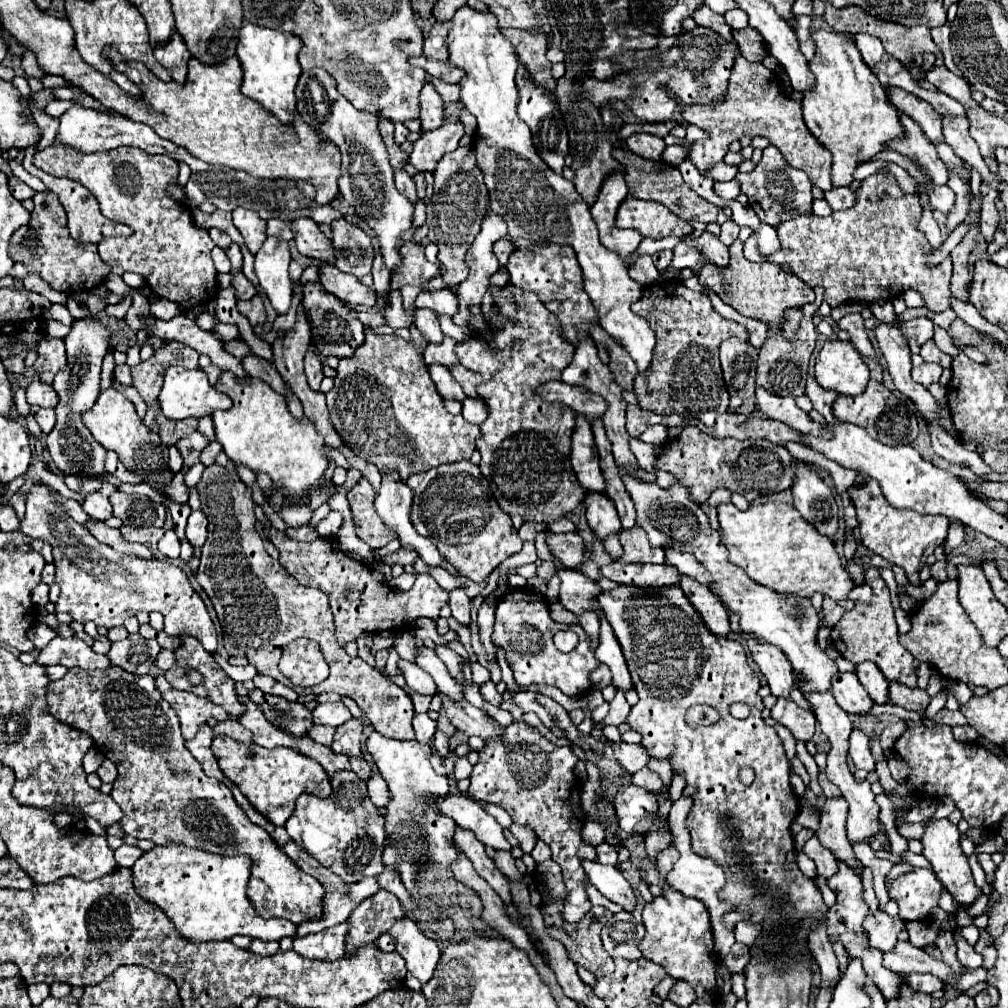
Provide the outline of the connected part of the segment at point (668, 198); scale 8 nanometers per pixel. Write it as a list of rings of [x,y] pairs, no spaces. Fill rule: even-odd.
[[[619,150],[619,154],[615,156],[615,160],[619,164],[625,166],[627,186],[629,186],[629,194],[633,198],[639,198],[639,200],[653,200],[653,202],[659,202],[663,204],[665,208],[669,208],[669,212],[677,214],[681,220],[685,222],[691,222],[691,220],[699,220],[703,224],[711,224],[711,222],[717,222],[717,212],[719,208],[715,204],[709,204],[707,200],[703,200],[701,196],[697,196],[683,180],[681,172],[669,164],[663,164],[663,162],[653,162],[651,160],[645,160],[636,154],[631,154],[629,150]]]

